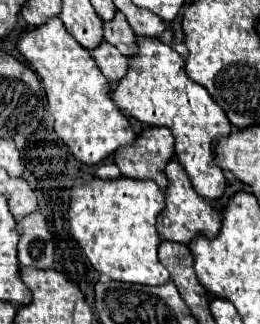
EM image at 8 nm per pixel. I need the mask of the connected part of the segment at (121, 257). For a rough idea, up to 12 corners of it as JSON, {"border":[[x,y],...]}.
{"border":[[152,180],[72,188],[72,236],[100,274],[170,282]]}

